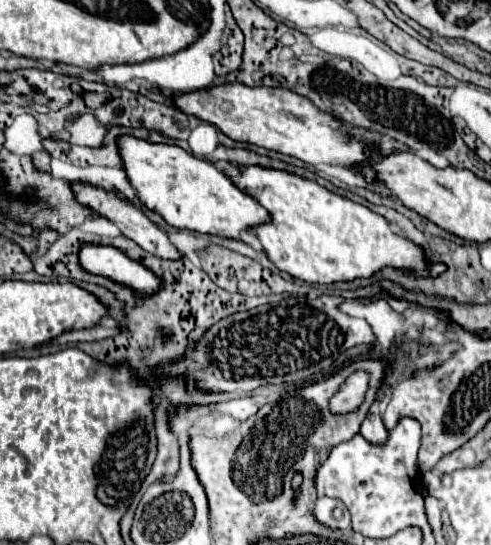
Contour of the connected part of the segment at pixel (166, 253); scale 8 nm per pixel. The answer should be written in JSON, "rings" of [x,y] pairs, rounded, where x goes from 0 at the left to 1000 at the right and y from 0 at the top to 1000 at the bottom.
{"rings":[[[149,334],[149,338],[145,338],[145,349],[149,349],[153,367],[157,367],[161,374],[185,382],[185,385],[198,389],[202,396],[210,396],[210,400],[218,400],[222,407],[230,407],[230,411],[251,426],[251,433],[259,433],[259,437],[267,437],[271,444],[279,444],[291,459],[299,459],[299,462],[308,462],[308,466],[316,466],[316,470],[324,470],[324,473],[340,473],[340,477],[356,477],[356,470],[369,470],[369,462],[344,444],[344,437],[340,437],[279,378],[271,378],[267,371],[242,363],[234,352],[210,349],[210,345],[202,345],[202,341],[181,338],[181,334]]]}

